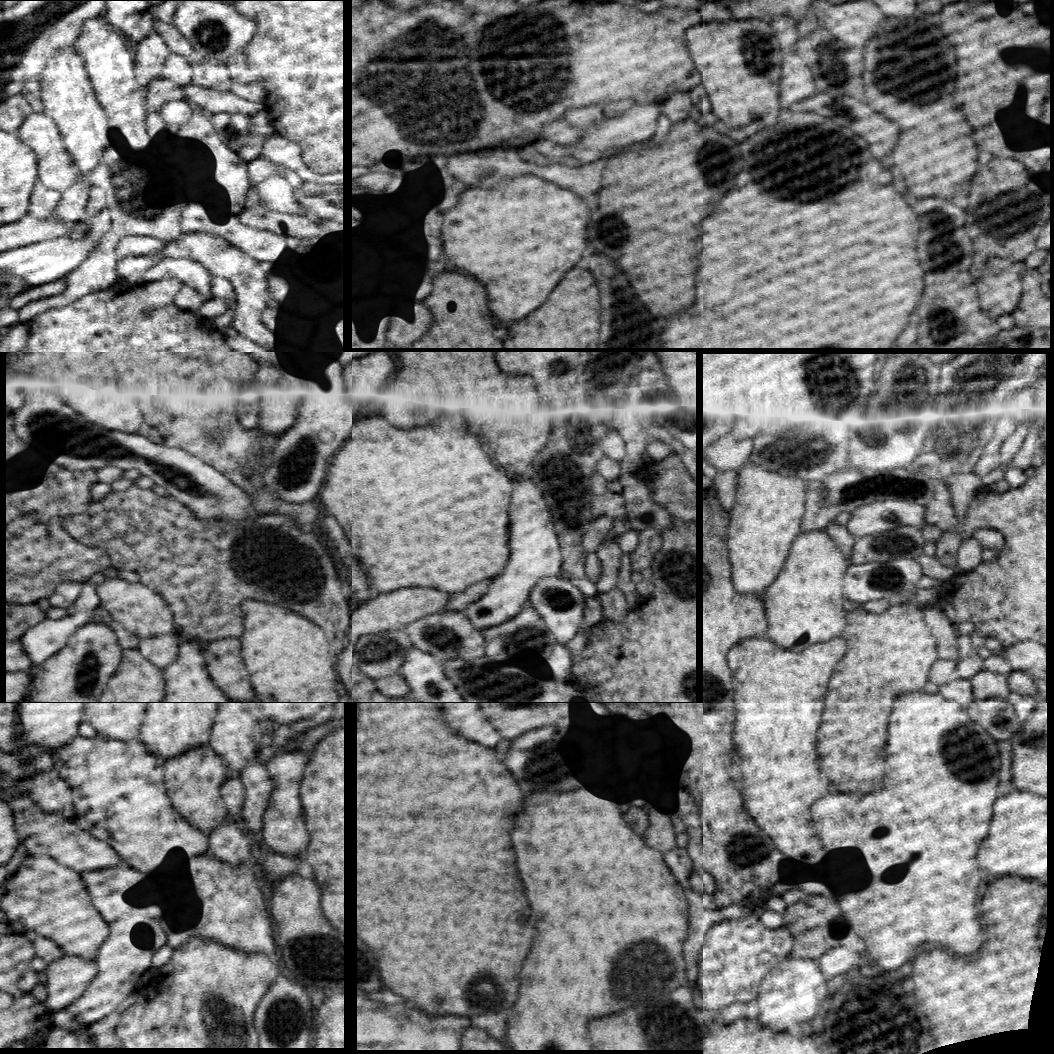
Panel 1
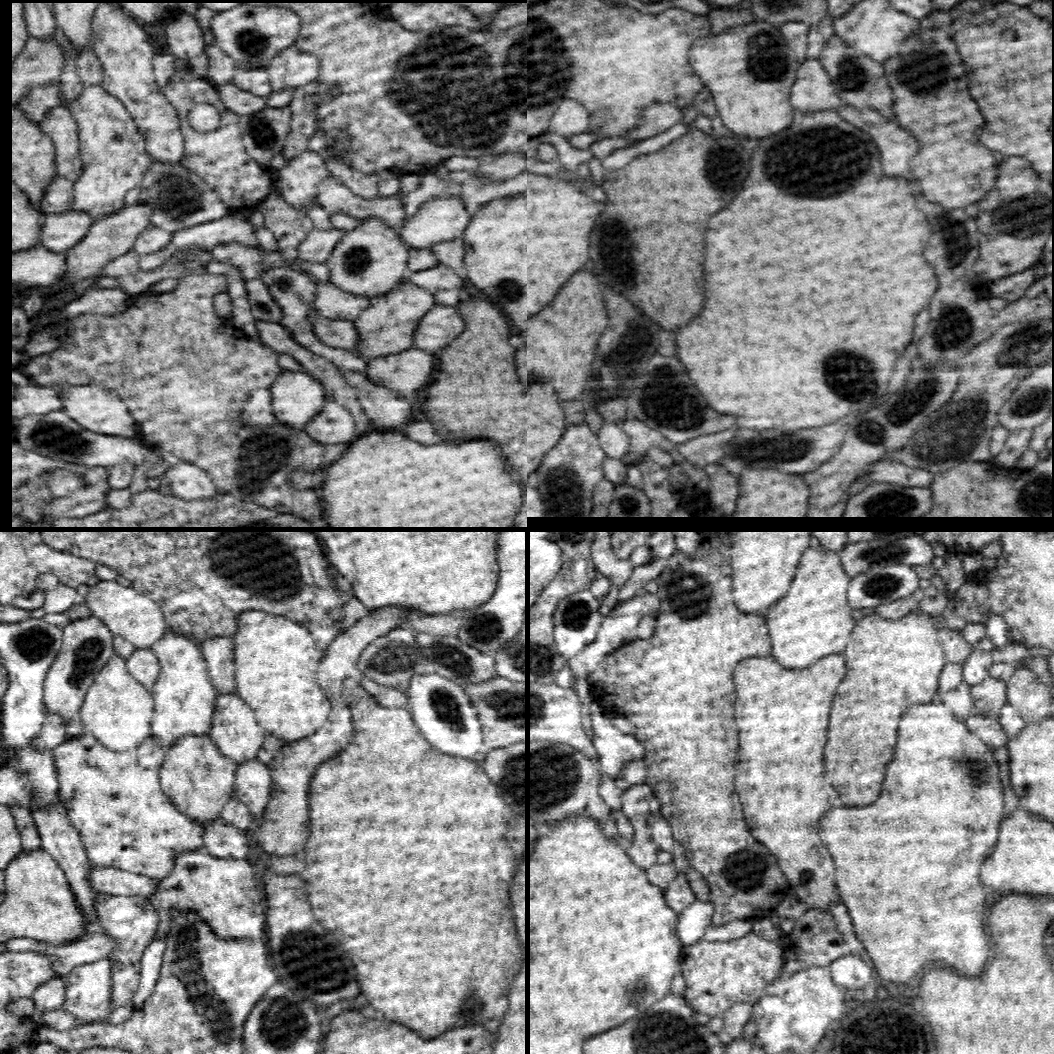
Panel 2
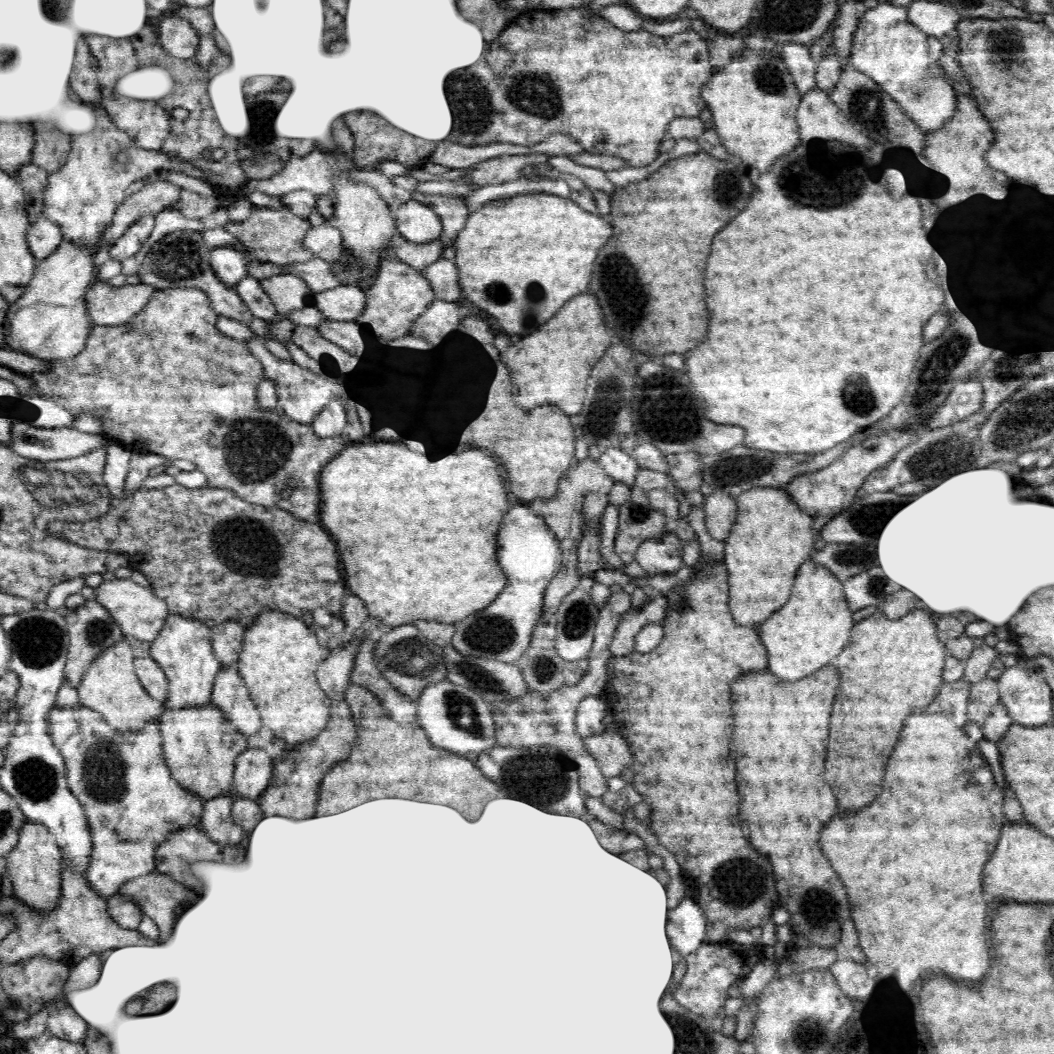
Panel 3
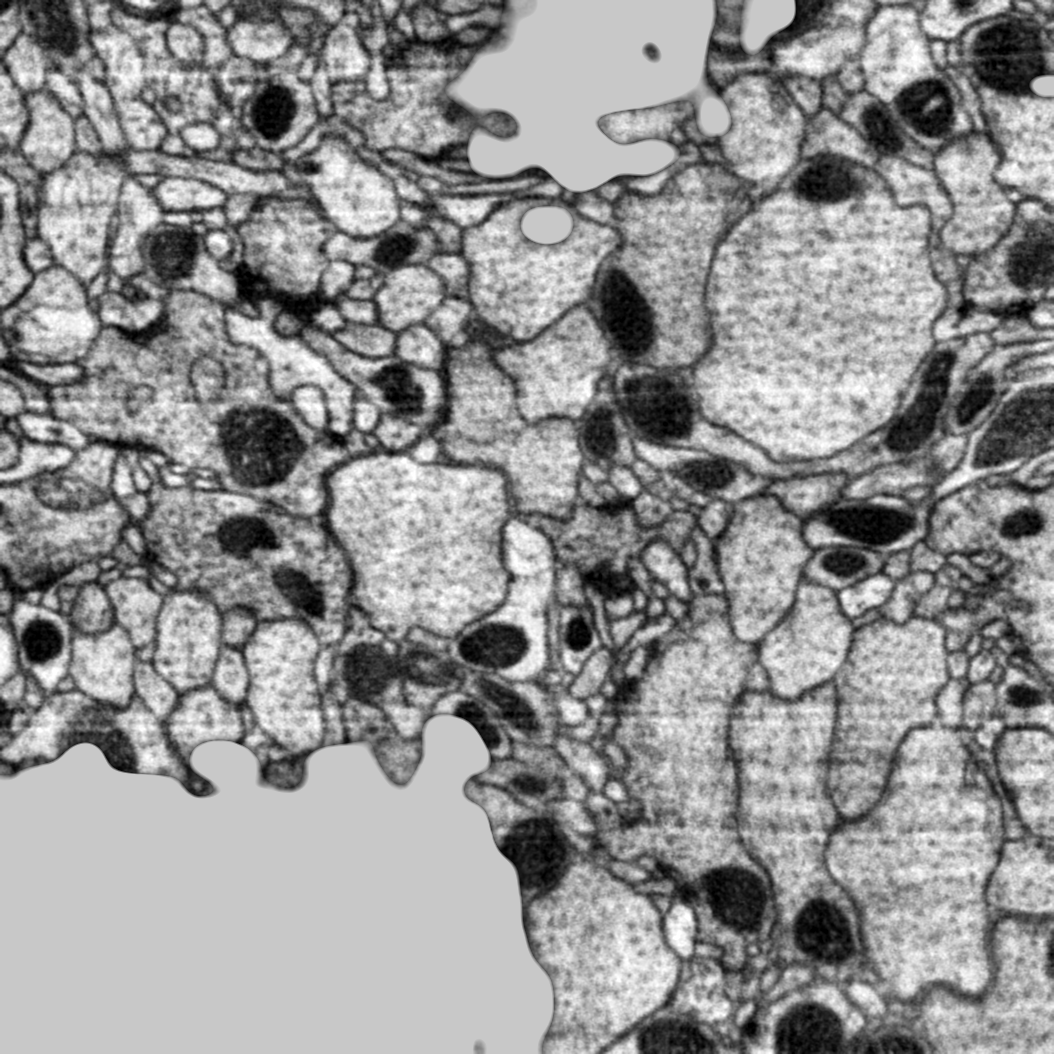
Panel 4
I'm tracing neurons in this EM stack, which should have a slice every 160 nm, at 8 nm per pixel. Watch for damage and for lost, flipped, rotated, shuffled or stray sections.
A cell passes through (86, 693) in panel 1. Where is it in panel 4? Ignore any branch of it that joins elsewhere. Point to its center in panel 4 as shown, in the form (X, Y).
(92, 613)

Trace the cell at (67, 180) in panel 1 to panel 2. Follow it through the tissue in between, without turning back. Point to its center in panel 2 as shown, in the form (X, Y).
(60, 125)

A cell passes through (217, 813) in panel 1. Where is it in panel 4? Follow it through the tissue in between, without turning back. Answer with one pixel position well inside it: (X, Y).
(207, 730)

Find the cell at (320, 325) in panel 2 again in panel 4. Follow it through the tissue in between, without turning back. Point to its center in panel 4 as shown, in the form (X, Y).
(369, 341)

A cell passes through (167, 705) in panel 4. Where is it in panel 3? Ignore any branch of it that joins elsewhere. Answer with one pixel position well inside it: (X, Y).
(152, 676)

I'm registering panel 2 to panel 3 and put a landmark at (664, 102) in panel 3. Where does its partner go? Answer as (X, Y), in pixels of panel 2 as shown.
(662, 91)

